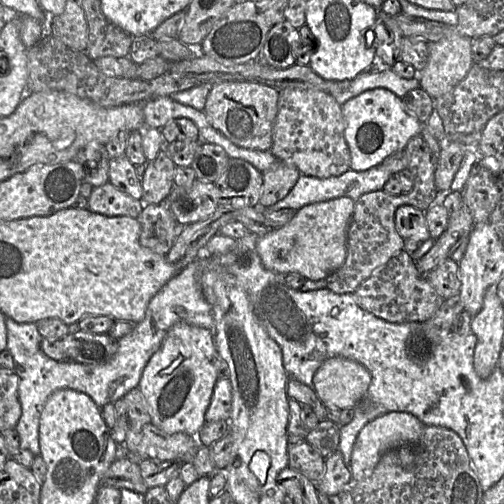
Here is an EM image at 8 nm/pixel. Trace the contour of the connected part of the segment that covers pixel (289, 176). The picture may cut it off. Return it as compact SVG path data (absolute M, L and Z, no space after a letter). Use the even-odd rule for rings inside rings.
M277 160L274 165L263 172L260 205L269 207L285 198L300 176L301 173L296 167Z

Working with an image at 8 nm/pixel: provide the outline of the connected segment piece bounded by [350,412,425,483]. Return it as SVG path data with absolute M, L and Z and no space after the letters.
M388 412L368 422L360 431L351 456L352 483L367 478L373 472L382 456L401 445L415 445L420 440L424 424L407 412Z

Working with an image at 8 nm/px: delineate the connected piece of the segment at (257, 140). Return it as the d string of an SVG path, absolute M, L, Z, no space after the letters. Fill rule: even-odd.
M223 81L212 85L203 112L211 125L235 145L265 151L273 143L278 97L278 89L258 81Z

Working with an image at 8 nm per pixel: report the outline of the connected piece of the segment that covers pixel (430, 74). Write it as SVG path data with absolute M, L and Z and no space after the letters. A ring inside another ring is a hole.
M454 36L429 43L429 59L418 79L434 100L453 89L473 67L471 42L470 37Z

